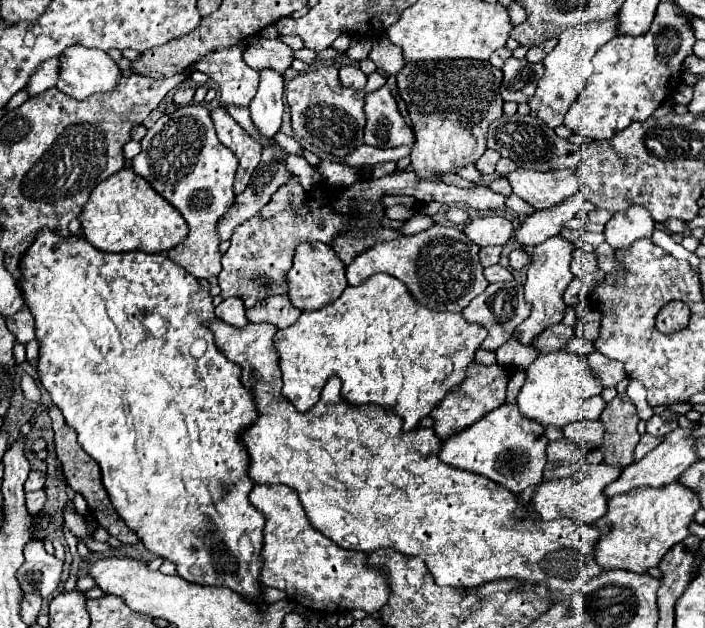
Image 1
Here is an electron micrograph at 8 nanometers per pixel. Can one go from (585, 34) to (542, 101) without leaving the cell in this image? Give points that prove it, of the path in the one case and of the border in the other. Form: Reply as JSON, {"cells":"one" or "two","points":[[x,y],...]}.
{"cells":"one","points":[[561,66]]}

